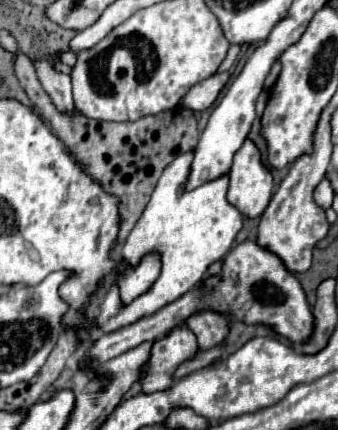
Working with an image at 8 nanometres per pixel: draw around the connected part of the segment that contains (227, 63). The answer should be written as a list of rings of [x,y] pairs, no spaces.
[[[239,44],[230,45],[226,58],[224,59],[223,63],[220,65],[219,70],[223,72],[229,71],[235,65],[240,50],[241,50],[241,45]]]

